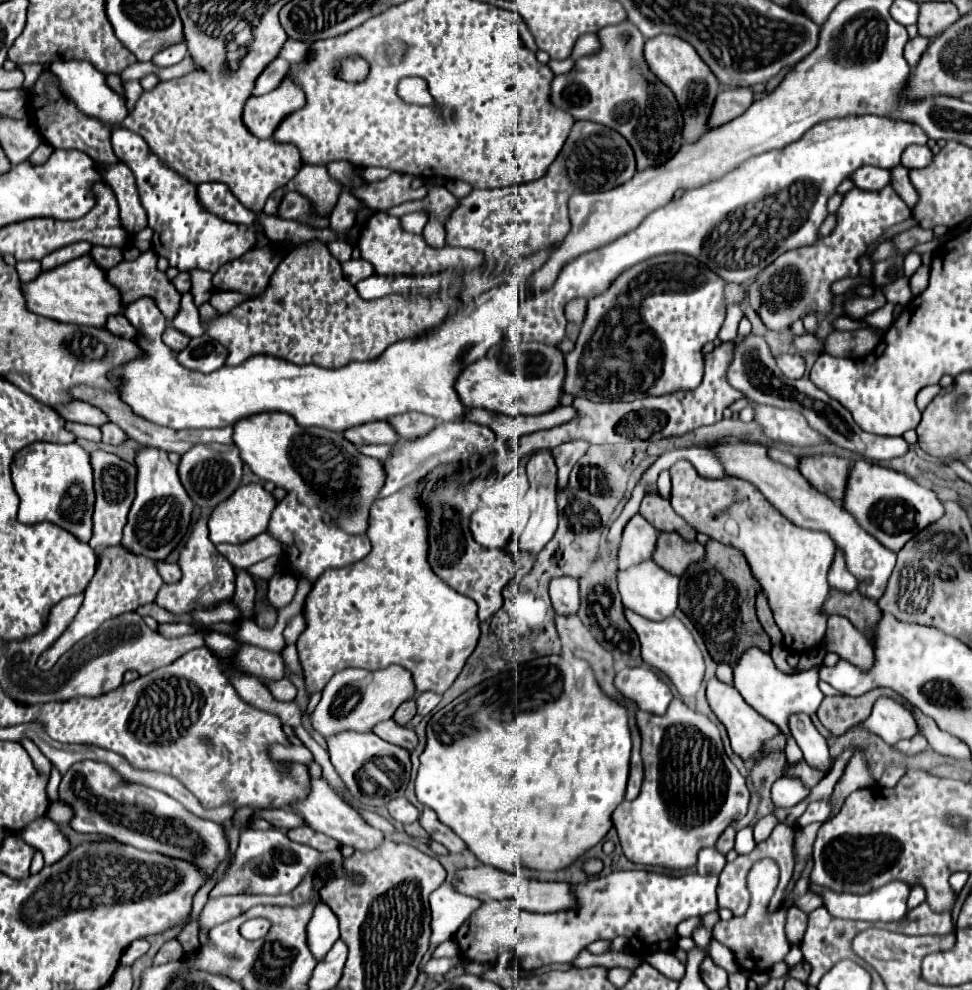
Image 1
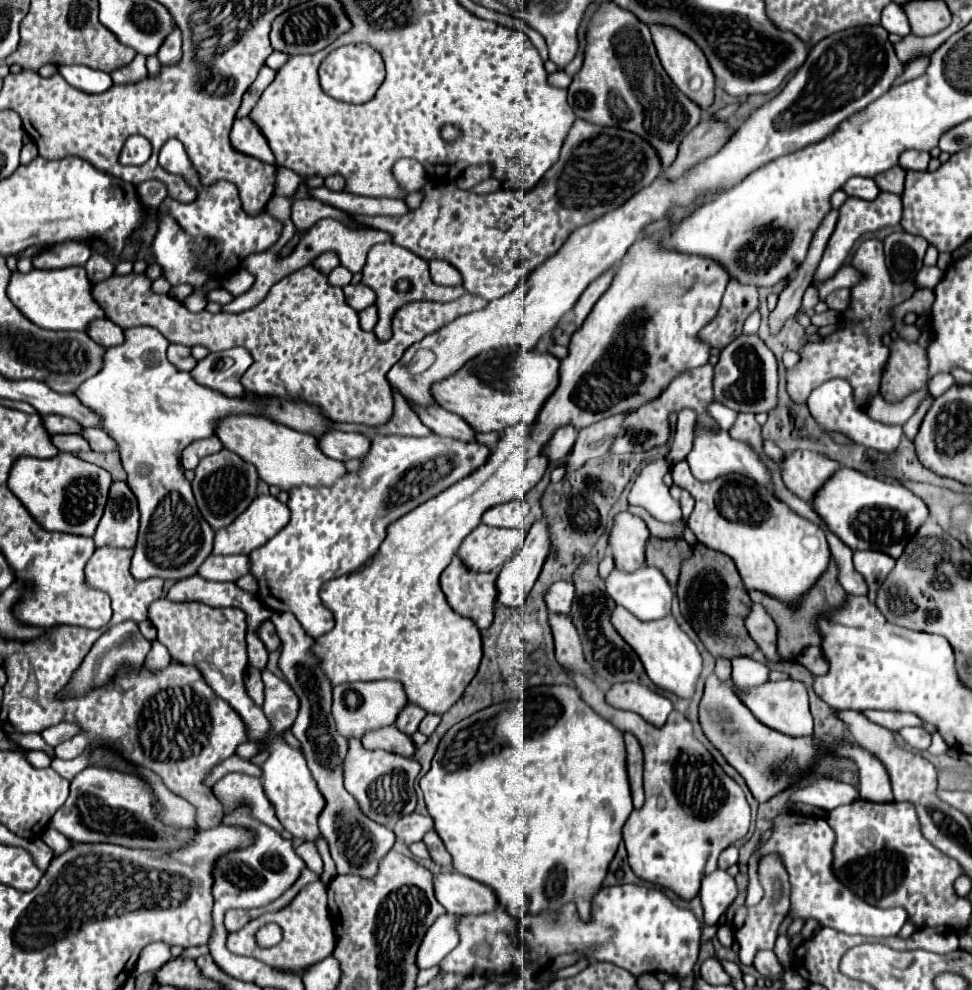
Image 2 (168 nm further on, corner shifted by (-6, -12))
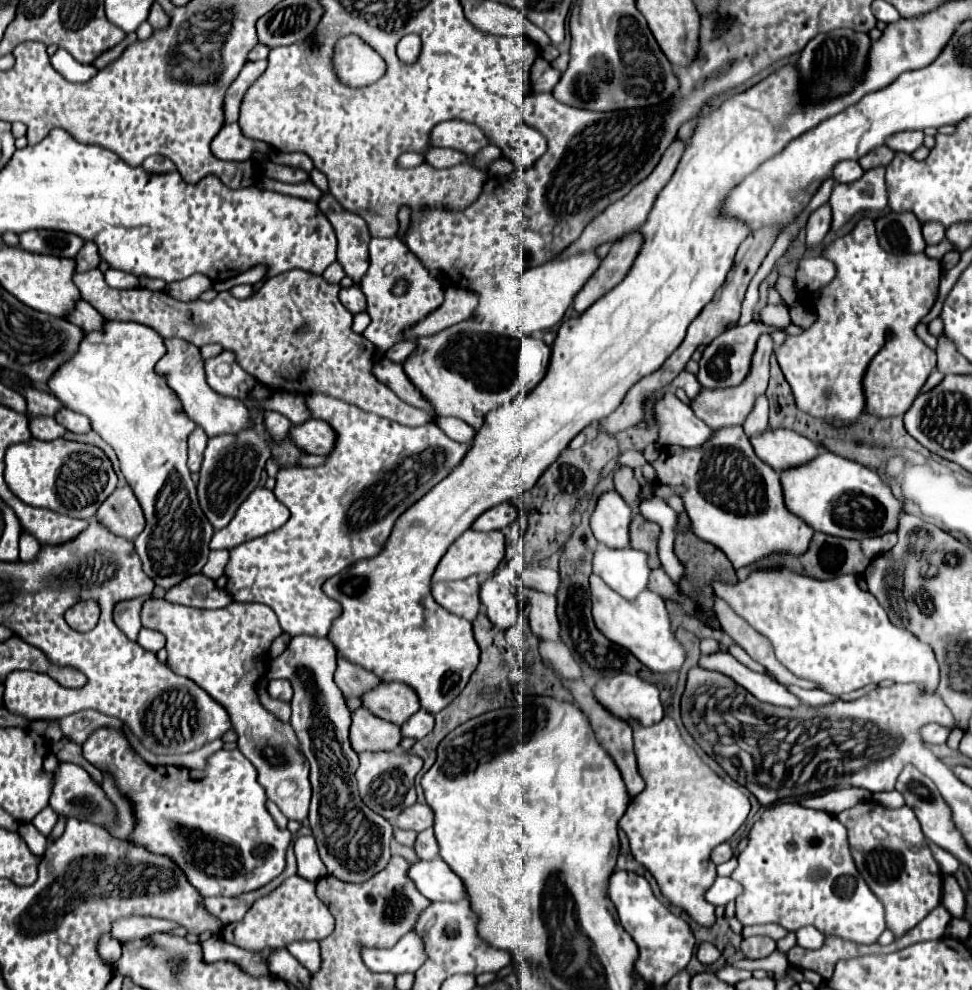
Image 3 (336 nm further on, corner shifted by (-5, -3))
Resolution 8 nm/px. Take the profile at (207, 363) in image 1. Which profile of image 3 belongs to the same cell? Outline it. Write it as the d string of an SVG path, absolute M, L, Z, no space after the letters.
M227 349L225 353L221 351L219 355L205 359L205 377L213 391L237 399L245 399L251 387L257 383L249 373L239 367L235 353Z

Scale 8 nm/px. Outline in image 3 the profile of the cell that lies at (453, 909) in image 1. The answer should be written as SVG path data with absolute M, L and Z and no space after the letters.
M415 931L407 933L395 947L391 949L363 949L361 953L365 965L375 973L407 973L417 971L427 957L423 937Z

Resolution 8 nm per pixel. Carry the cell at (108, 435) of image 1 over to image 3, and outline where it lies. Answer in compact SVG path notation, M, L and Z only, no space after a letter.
M61 409L61 413L57 413L55 419L61 421L61 425L65 425L73 433L89 433L91 431L91 421L71 409Z

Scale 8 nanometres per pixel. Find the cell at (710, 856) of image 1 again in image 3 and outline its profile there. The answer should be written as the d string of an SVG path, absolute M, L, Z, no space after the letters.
M717 877L715 883L707 889L705 899L717 907L733 901L739 893L741 893L741 885L737 881L733 881L731 877Z

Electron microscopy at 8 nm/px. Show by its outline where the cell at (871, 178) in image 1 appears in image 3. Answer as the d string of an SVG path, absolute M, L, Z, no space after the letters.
M841 161L841 165L837 165L837 169L833 169L833 179L837 183L853 183L857 179L861 179L865 171L861 169L861 165L857 161Z

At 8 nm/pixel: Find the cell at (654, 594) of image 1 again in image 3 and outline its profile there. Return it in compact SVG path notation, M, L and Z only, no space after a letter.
M601 547L593 557L593 573L597 573L613 591L633 601L639 593L649 591L647 553L637 549Z

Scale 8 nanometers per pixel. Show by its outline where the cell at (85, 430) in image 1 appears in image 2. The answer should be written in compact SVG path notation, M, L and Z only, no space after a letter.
M56 434L50 438L54 442L54 446L60 450L60 452L86 452L90 450L88 442L80 436L80 434Z

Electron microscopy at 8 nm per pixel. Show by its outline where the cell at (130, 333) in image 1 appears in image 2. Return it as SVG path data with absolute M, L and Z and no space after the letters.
M98 318L94 320L88 328L86 328L86 334L98 342L100 346L118 346L122 344L124 340L124 334L122 334L122 328L116 326L114 322L110 322L108 318Z

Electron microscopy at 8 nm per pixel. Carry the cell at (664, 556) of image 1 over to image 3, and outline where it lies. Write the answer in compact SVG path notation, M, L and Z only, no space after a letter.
M633 515L633 525L631 525L631 547L641 549L649 555L649 565L651 569L659 569L661 561L657 555L657 543L659 543L661 527L657 523L647 521L641 515Z

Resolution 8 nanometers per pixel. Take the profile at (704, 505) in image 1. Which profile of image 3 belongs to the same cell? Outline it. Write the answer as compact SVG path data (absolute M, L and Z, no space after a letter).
M723 429L717 431L717 437L709 441L709 445L703 445L701 449L685 449L679 445L661 447L659 459L653 463L657 469L659 483L667 485L685 485L687 493L683 495L687 515L693 523L693 531L713 545L717 545L731 561L735 569L741 569L745 565L757 563L759 559L771 557L771 555L791 555L801 557L813 539L813 529L799 519L795 513L791 513L783 499L783 489L779 483L779 473L769 469L753 451L749 437L743 433L743 429Z

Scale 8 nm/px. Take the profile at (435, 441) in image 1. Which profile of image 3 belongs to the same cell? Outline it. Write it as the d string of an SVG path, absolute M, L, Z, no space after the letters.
M305 395L305 401L315 419L327 421L337 431L339 437L335 449L321 467L293 467L281 469L277 473L277 485L273 493L291 511L289 521L273 533L261 535L231 549L231 559L225 567L225 575L229 577L227 591L235 601L269 605L279 617L281 629L285 633L327 637L331 623L341 615L341 605L329 599L321 591L321 585L355 561L377 555L389 537L395 519L427 491L431 491L439 481L443 481L463 461L471 445L449 439L433 421L419 427L405 427L333 397Z

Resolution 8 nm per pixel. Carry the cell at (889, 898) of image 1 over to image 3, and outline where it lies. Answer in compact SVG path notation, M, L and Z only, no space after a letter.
M777 801L769 805L749 833L749 845L737 857L739 865L731 873L735 881L743 885L743 893L737 901L737 919L741 925L779 923L787 931L813 925L823 935L837 935L857 943L873 943L885 931L885 907L865 885L863 877L853 865L853 857L847 845L847 831L835 815L821 813L817 809L801 807L793 801Z

